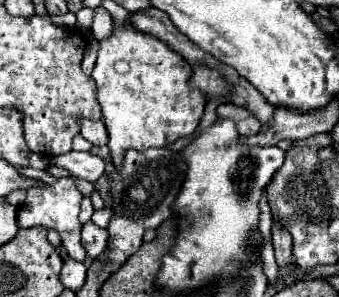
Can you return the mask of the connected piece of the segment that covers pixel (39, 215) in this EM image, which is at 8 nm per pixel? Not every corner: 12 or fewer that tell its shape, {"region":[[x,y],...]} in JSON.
{"region":[[72,176],[28,188],[18,226],[58,230],[82,262],[80,200]]}

